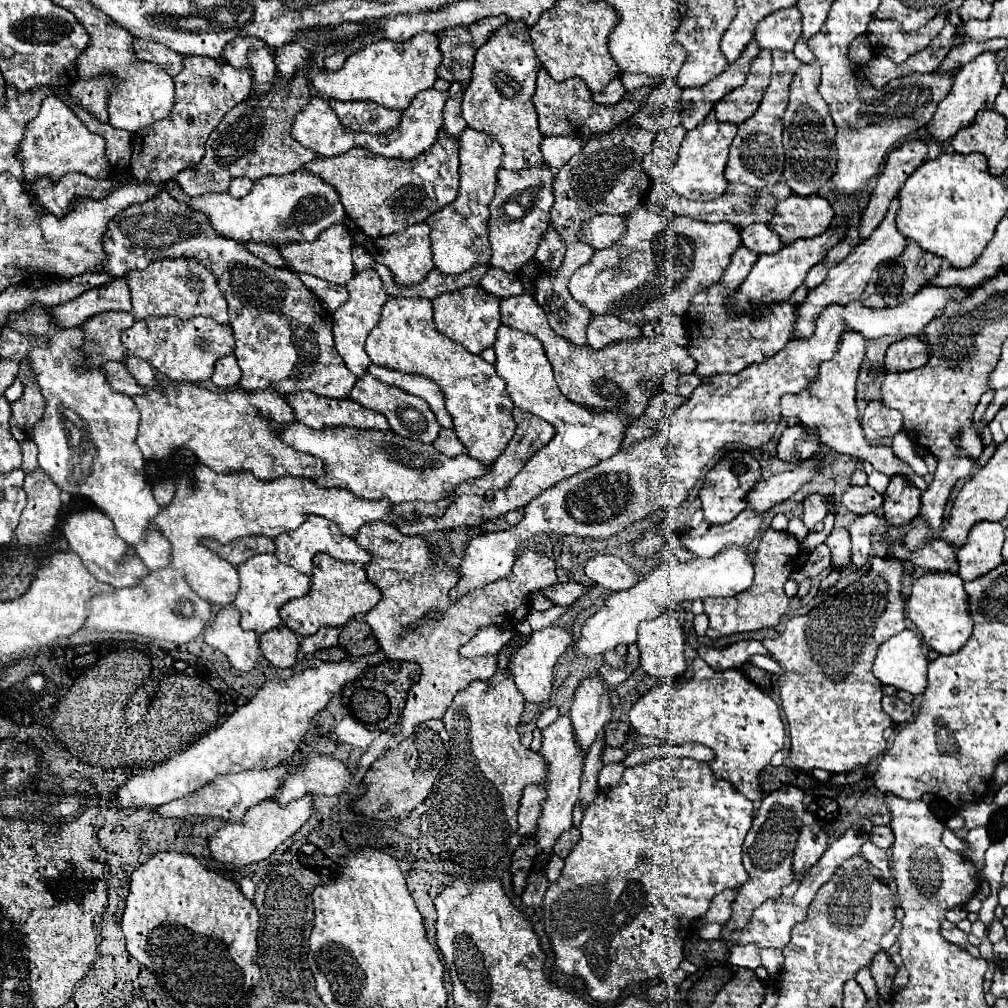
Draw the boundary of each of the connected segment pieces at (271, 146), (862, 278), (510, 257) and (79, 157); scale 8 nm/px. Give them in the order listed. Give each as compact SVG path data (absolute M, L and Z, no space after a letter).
M301 70L289 84L275 76L273 88L265 98L257 100L243 100L231 112L227 112L221 124L215 128L211 138L207 140L207 154L197 164L197 172L181 172L177 182L187 196L203 196L209 192L227 192L233 178L245 176L251 180L259 180L269 174L291 174L303 170L307 162L317 160L319 154L303 148L293 140L291 126L295 114L301 112L311 100L309 84L305 80L305 72Z
M893 198L893 202L889 204L887 216L885 216L883 222L873 230L873 234L869 236L869 240L857 244L843 262L835 264L835 266L829 270L829 274L827 274L827 278L825 278L823 284L819 284L817 288L809 290L809 296L807 296L805 302L799 306L799 314L797 314L793 338L797 338L797 336L811 336L811 334L815 332L815 320L819 318L819 314L821 314L823 308L827 308L829 304L849 304L849 302L857 300L857 298L863 294L863 290L865 290L865 286L867 286L873 270L875 270L881 262L895 260L897 256L903 254L903 250L905 250L905 246L907 246L907 238L905 238L905 236L897 230L897 226L895 226L895 216L897 216L897 212L899 212L899 198Z
M545 164L545 168L541 168L541 172L509 172L509 170L501 168L497 172L497 178L499 178L499 182L497 182L495 198L489 204L489 210L491 210L491 220L489 220L491 266L517 274L527 262L533 260L537 244L547 230L549 208L553 206L553 174L551 174L551 168Z
M49 96L41 104L37 118L27 124L19 156L27 180L35 180L35 176L59 180L69 172L81 172L91 178L107 178L111 170L111 164L105 158L105 140L97 134L91 134L87 126L73 114L73 110L57 96Z

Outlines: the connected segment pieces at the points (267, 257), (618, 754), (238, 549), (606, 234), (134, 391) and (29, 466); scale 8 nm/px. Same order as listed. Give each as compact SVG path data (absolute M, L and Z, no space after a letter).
M249 242L247 244L247 250L255 256L259 256L261 260L265 260L267 264L271 266L277 266L277 268L285 268L285 260L281 258L281 254L277 252L275 246L267 246L267 244L261 244L261 242Z
M605 748L603 750L603 762L605 764L621 762L621 760L627 758L627 754L629 754L629 750L625 750L625 748Z
M245 536L245 538L237 538L229 544L221 544L213 538L205 540L205 546L211 548L215 554L219 554L223 560L227 560L233 566L239 566L243 562L247 562L251 556L255 554L273 554L275 552L275 544L271 538L265 536Z
M597 214L591 216L579 234L579 240L595 250L613 246L627 232L627 214Z
M109 362L105 364L107 368L107 380L111 382L111 386L117 392L125 392L129 396L141 396L145 394L145 386L137 384L137 380L129 374L129 370L125 368L125 364L117 364L117 362Z
M25 440L25 442L21 442L21 452L23 452L21 470L25 474L31 474L37 468L37 446L33 444L33 440Z

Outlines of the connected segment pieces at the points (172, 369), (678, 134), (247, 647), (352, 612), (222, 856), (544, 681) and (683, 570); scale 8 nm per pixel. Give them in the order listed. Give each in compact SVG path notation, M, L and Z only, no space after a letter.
M149 316L135 320L135 324L123 330L123 344L129 352L141 360L147 360L155 370L175 382L201 382L213 374L213 364L219 356L233 352L233 334L229 326L221 326L209 318L159 318Z
M677 126L657 134L657 138L653 140L653 150L643 160L643 168L647 176L655 180L655 178L665 178L669 174L669 170L677 160L677 152L685 138L685 132L687 132L685 128Z
M223 606L215 622L205 632L205 642L223 652L239 672L251 672L259 658L259 638L239 626L241 614L233 606Z
M317 554L313 560L309 596L285 604L281 608L281 618L299 636L313 636L321 626L343 628L351 618L367 614L381 600L381 596L381 590L369 582L363 566L335 560L329 554Z
M305 796L305 800L295 800L281 808L279 804L265 802L259 806L249 808L249 812L239 822L227 822L211 840L209 850L211 856L221 864L231 864L235 868L243 868L253 862L267 860L279 844L283 844L287 838L291 838L311 816L313 808L313 796Z
M549 626L549 628L543 628L539 632L533 632L531 638L525 642L525 646L521 646L515 652L515 656L509 662L509 670L511 670L513 680L519 686L519 690L523 692L527 702L541 704L541 702L549 700L551 686L553 686L553 666L555 666L557 658L565 652L565 648L571 644L571 640L573 640L573 634L569 628Z
M727 546L713 558L693 558L689 562L677 562L669 560L657 566L649 576L643 576L633 588L615 592L605 600L605 604L587 618L583 626L583 636L575 644L577 652L581 656L597 656L603 654L609 648L615 648L617 644L633 644L637 642L637 626L643 620L657 618L661 612L671 610L673 604L693 602L697 598L707 596L735 596L743 590L747 590L753 584L753 562L749 560L753 552L753 546Z

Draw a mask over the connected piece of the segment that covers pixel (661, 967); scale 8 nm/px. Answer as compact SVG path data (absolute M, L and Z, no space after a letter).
M657 758L649 760L637 766L629 766L625 774L621 776L621 782L615 788L603 790L597 794L597 798L587 806L583 812L583 822L579 826L581 840L575 844L571 854L565 858L565 868L555 884L551 884L543 898L543 928L549 934L549 942L555 954L553 972L561 976L579 976L587 994L595 1002L613 1002L621 996L621 992L635 984L649 978L663 976L667 972L673 972L679 968L683 960L683 936L687 934L690 926L709 909L711 898L727 888L737 888L747 882L747 872L741 862L741 846L743 840L751 828L753 822L753 802L741 796L735 786L723 778L717 778L715 772L707 762L697 762L691 758Z

